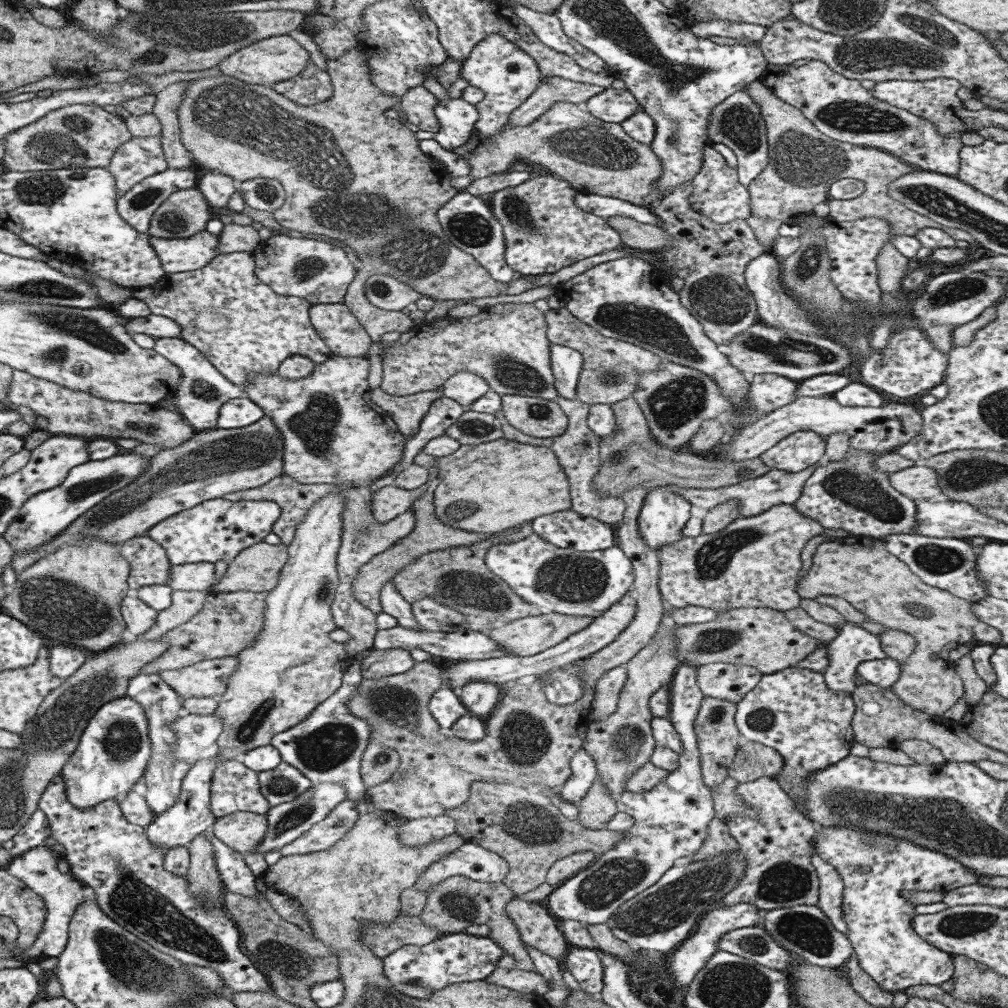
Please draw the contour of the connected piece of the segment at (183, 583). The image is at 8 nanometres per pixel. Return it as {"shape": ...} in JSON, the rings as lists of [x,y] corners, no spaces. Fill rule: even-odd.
{"shape":[[[214,563],[172,565],[167,582],[173,590],[202,591],[215,585]]]}

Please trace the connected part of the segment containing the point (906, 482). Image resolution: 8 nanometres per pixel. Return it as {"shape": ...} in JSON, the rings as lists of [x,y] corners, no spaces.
{"shape":[[[923,463],[892,473],[889,480],[892,488],[915,502],[928,500],[942,492],[936,470]]]}

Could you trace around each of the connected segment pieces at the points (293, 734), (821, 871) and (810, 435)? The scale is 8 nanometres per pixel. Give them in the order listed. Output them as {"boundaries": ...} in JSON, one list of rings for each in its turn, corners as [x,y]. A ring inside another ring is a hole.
{"boundaries":[[[[353,661],[345,668],[341,687],[319,704],[311,715],[295,727],[279,732],[271,738],[271,745],[279,750],[281,760],[297,768],[311,783],[339,782],[348,787],[346,800],[356,803],[365,796],[365,784],[360,776],[361,758],[369,745],[371,733],[369,724],[354,716],[347,702],[357,693],[360,681],[366,670],[362,664]]],[[[816,854],[812,856],[811,863],[814,865],[819,879],[819,901],[818,906],[832,921],[836,930],[847,934],[848,925],[843,917],[842,901],[844,882],[840,874],[825,860]]],[[[796,431],[779,440],[759,457],[771,469],[802,472],[825,454],[825,439],[816,431]]]]}

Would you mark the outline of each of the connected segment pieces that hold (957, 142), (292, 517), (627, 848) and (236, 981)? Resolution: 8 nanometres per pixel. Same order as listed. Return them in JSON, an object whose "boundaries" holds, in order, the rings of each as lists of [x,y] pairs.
{"boundaries":[[[[821,60],[808,61],[797,68],[793,65],[768,63],[758,81],[771,89],[780,100],[802,111],[818,131],[833,140],[860,147],[884,149],[922,171],[951,177],[958,172],[959,152],[963,147],[960,138],[942,135],[930,120],[874,98],[869,90],[860,85],[859,80],[834,72]]],[[[281,475],[258,488],[247,488],[238,492],[230,492],[223,498],[232,502],[236,501],[259,501],[271,500],[277,502],[281,508],[280,516],[273,524],[272,532],[281,538],[281,543],[288,546],[295,537],[295,529],[305,519],[311,505],[316,504],[317,500],[324,498],[329,492],[339,490],[336,485],[331,484],[302,484],[292,478]]],[[[680,664],[669,685],[671,705],[666,717],[682,741],[679,767],[648,792],[626,790],[616,798],[618,813],[632,816],[632,828],[624,831],[624,839],[616,847],[599,854],[590,866],[547,896],[548,908],[558,918],[577,920],[585,926],[606,923],[624,902],[651,888],[675,864],[694,856],[704,846],[708,824],[715,818],[715,804],[702,778],[697,747],[695,720],[704,696],[696,684],[696,669],[696,666]]],[[[58,773],[45,788],[39,800],[39,809],[46,813],[51,837],[64,850],[64,859],[71,866],[71,874],[94,895],[103,913],[128,932],[145,941],[152,948],[167,953],[186,965],[213,968],[225,980],[233,992],[272,991],[269,980],[260,973],[257,966],[240,950],[240,933],[232,919],[221,905],[219,908],[205,904],[201,898],[188,893],[188,879],[178,877],[163,867],[164,855],[152,845],[144,827],[128,823],[119,808],[118,800],[108,799],[94,805],[94,808],[76,810],[67,799],[67,784]]]]}

